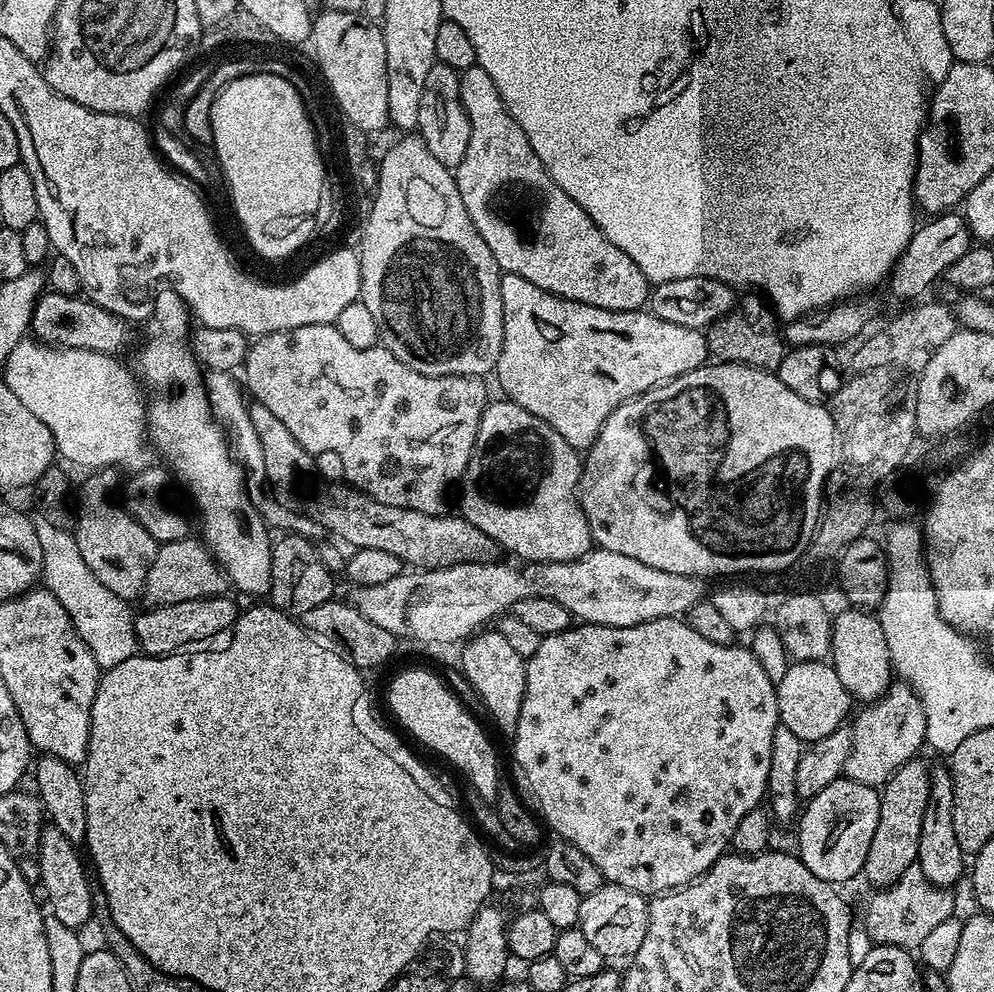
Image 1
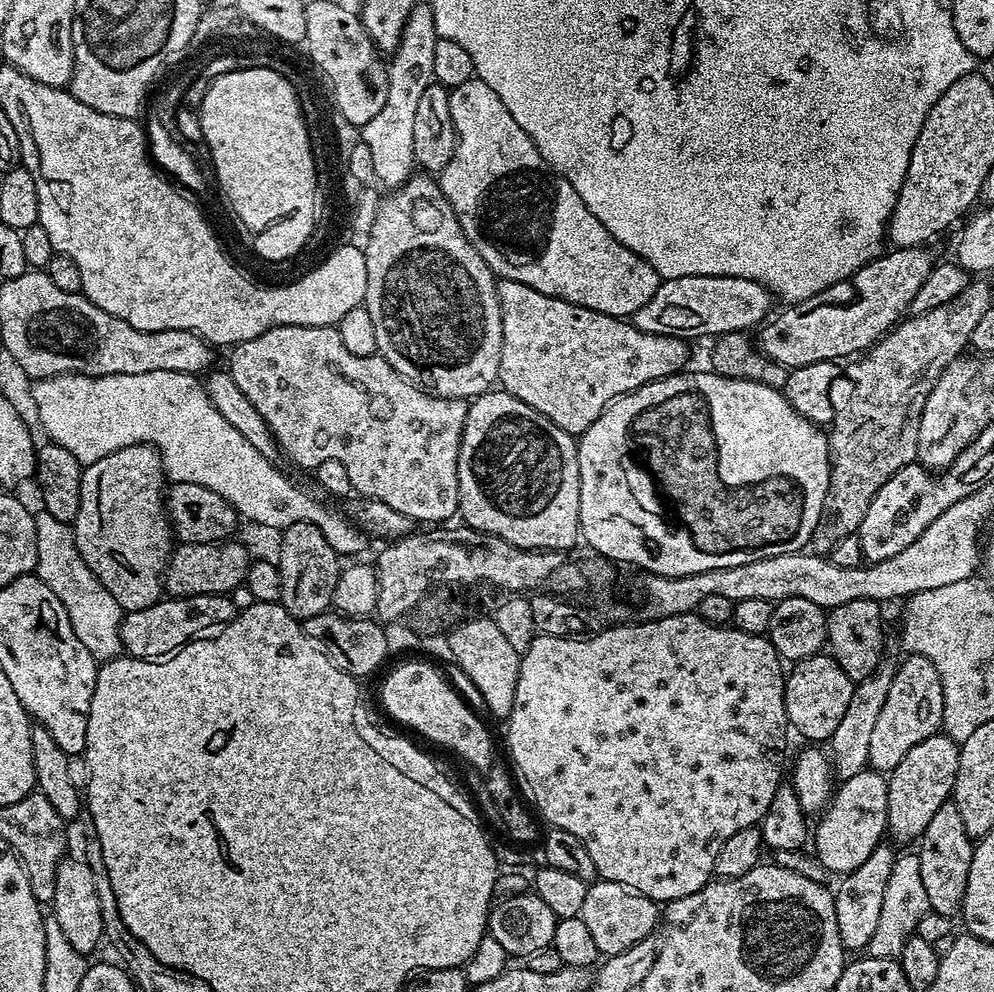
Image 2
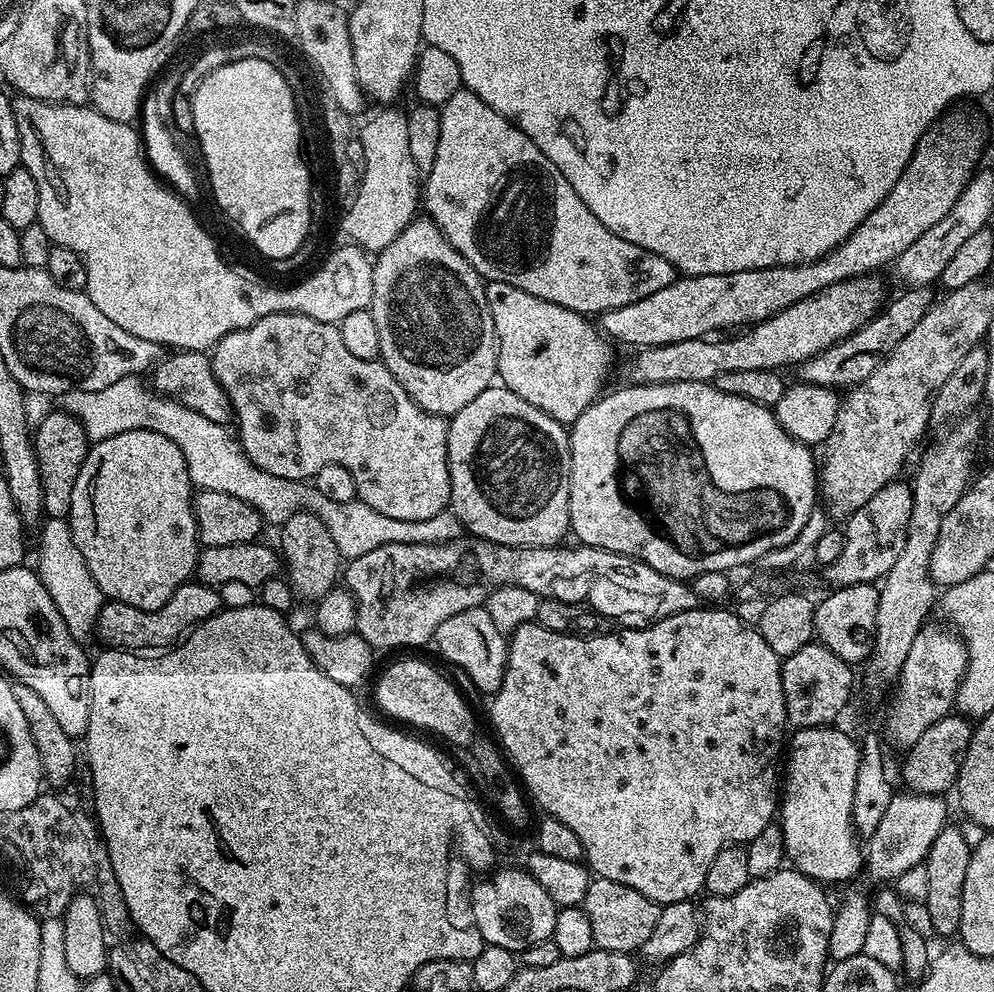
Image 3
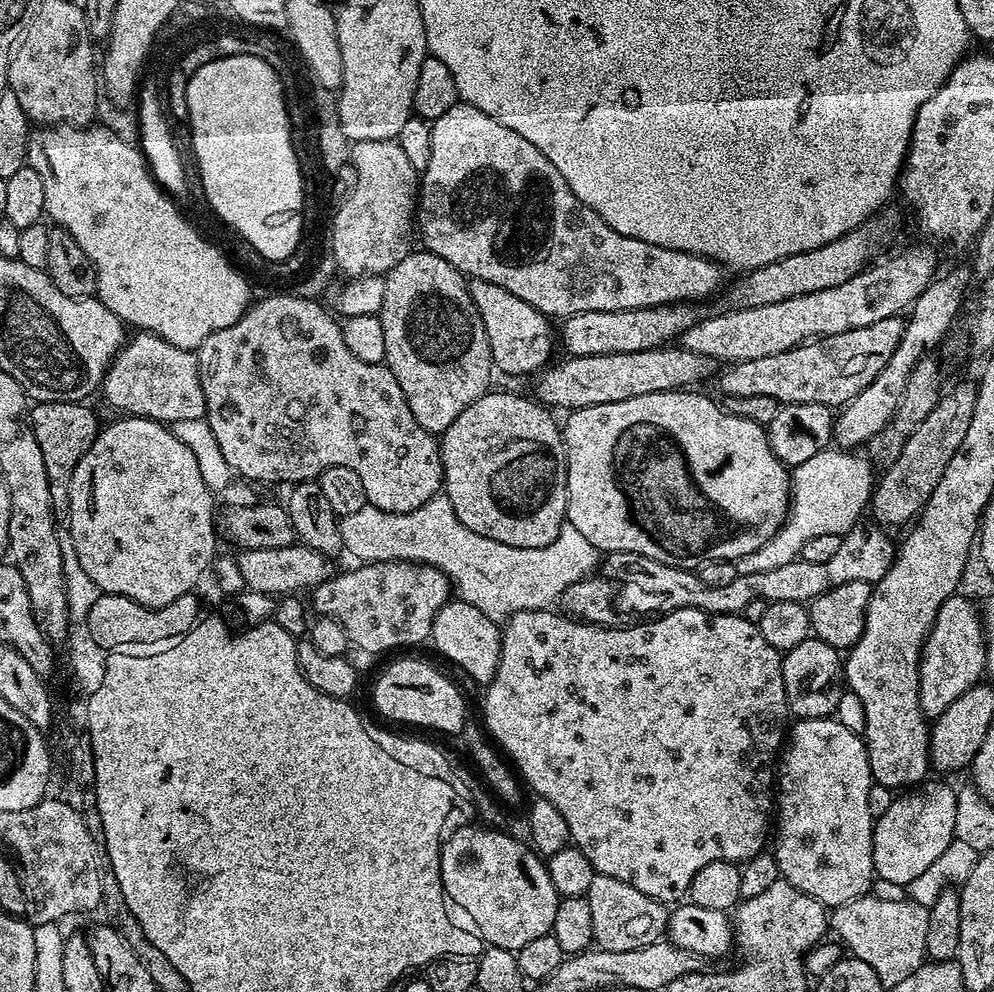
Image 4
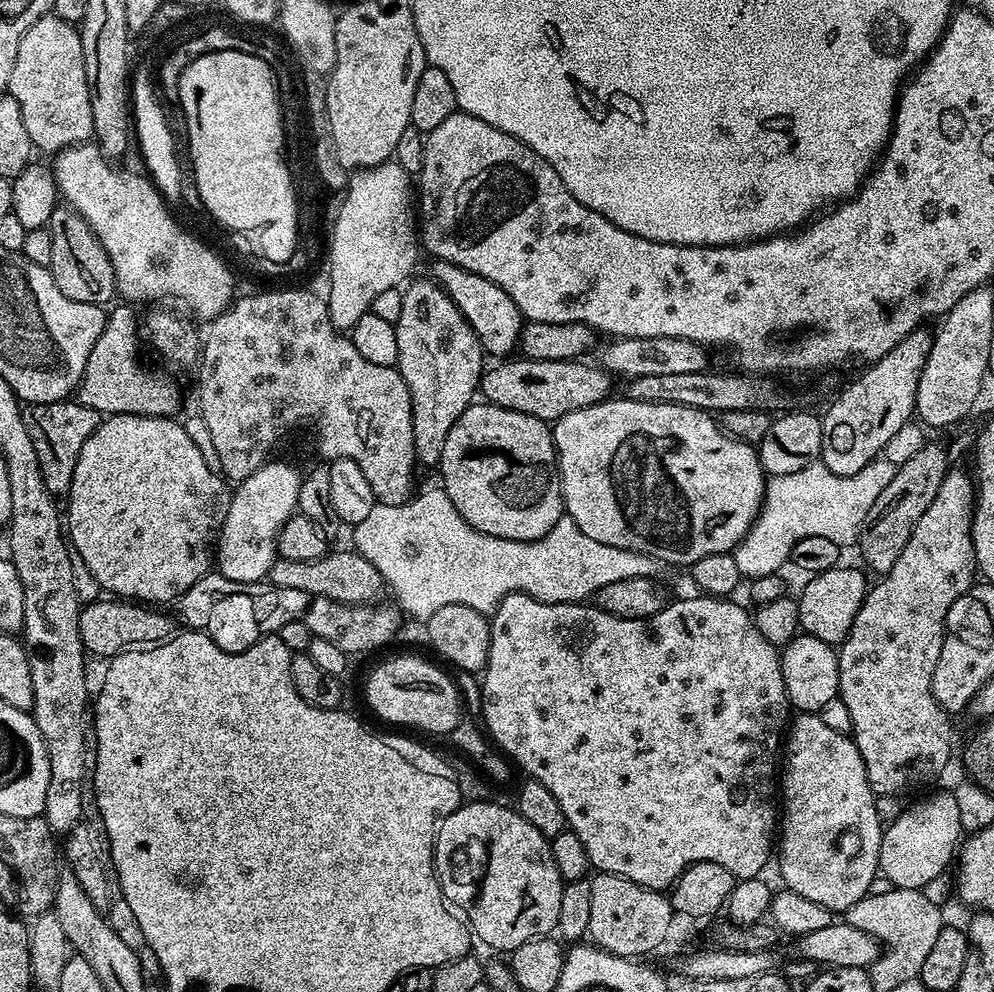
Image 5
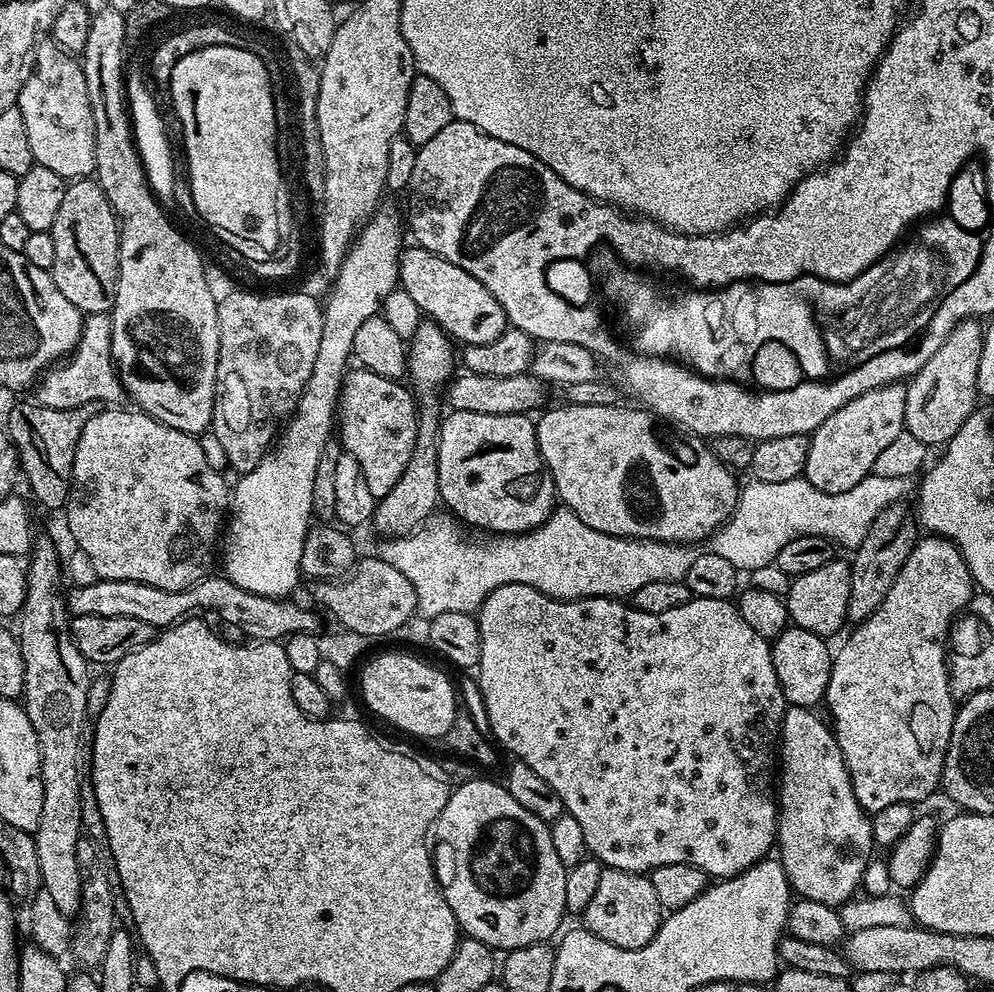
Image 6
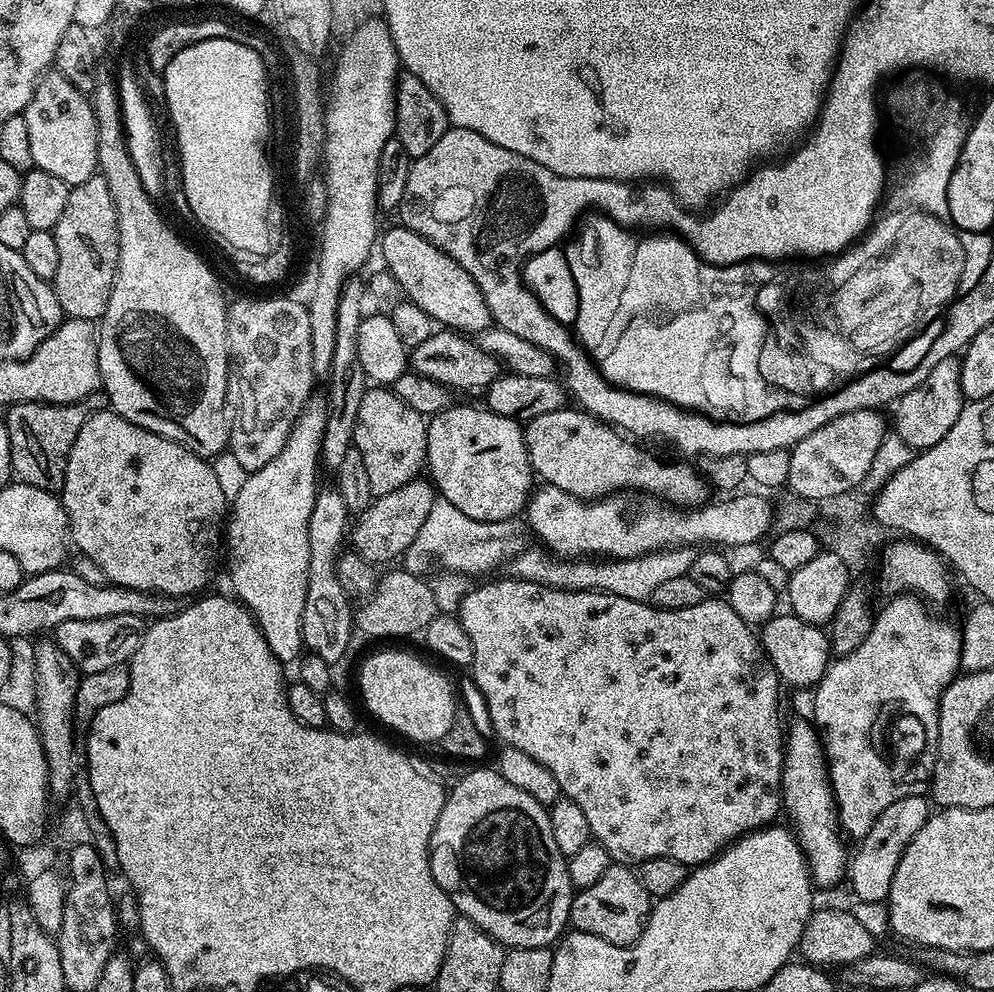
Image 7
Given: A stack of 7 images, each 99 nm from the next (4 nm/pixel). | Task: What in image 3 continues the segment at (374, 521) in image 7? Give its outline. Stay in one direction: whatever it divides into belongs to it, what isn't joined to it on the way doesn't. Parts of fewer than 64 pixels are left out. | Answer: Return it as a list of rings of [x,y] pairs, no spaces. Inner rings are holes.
[[[431,218],[413,219],[411,224],[375,257],[372,265],[372,303],[370,311],[378,326],[380,360],[398,378],[410,398],[424,412],[450,418],[462,406],[474,402],[482,390],[493,387],[497,379],[496,331],[486,302],[486,283],[450,241],[440,233]]]

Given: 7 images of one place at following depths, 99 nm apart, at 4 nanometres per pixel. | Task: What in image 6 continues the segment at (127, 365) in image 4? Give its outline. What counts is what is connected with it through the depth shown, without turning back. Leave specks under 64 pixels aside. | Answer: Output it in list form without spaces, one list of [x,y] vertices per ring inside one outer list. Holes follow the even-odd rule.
[[[90,312],[84,316],[82,334],[70,355],[53,364],[41,375],[35,385],[35,403],[54,410],[70,410],[83,406],[86,402],[102,402],[106,406],[116,406],[125,399],[126,393],[120,383],[116,364],[112,361],[110,350],[110,326],[112,317],[106,312]]]

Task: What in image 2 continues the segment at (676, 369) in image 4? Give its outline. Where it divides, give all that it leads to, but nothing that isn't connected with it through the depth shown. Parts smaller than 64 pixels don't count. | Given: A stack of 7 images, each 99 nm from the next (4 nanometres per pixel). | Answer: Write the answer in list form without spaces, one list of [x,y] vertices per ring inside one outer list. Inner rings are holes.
[[[924,246],[893,247],[892,252],[885,251],[859,268],[853,276],[834,282],[834,286],[814,294],[814,298],[781,307],[781,312],[777,311],[759,329],[759,351],[789,370],[810,366],[814,362],[840,362],[843,356],[855,357],[867,352],[909,311],[918,288],[934,265],[928,250]]]

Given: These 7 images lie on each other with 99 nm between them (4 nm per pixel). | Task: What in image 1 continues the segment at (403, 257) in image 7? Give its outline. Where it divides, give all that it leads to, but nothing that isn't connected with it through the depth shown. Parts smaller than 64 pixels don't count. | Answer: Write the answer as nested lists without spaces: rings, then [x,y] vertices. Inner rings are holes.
[[[503,273],[500,293],[504,307],[504,341],[494,376],[500,379],[500,388],[507,399],[530,410],[542,422],[554,426],[566,442],[577,450],[587,450],[598,438],[606,418],[629,398],[641,396],[666,380],[682,378],[690,370],[698,370],[709,363],[707,331],[690,326],[674,326],[652,315],[651,311],[611,312],[598,306],[564,300],[543,292],[534,282],[526,282],[518,274]]]

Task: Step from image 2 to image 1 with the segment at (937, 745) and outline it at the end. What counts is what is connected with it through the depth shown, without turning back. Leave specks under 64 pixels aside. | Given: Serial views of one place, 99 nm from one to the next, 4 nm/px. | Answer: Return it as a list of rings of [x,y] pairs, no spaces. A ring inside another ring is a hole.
[[[907,760],[879,789],[878,827],[874,829],[862,873],[863,879],[873,884],[873,889],[890,887],[916,863],[918,842],[922,838],[922,814],[926,814],[926,802],[930,798],[930,768],[922,760]]]

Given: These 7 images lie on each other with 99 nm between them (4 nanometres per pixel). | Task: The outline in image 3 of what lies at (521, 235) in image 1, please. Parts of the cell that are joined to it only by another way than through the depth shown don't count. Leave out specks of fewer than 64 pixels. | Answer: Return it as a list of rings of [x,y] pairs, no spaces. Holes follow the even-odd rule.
[[[462,86],[442,105],[439,114],[438,158],[434,158],[434,166],[426,173],[422,184],[422,208],[423,211],[424,208],[428,211],[425,213],[437,224],[440,233],[450,241],[454,250],[458,250],[458,254],[462,254],[462,258],[466,258],[466,262],[470,262],[470,266],[474,266],[474,270],[485,281],[506,282],[518,290],[526,290],[526,294],[534,294],[534,298],[546,298],[546,302],[566,306],[575,312],[599,314],[609,312],[611,308],[626,306],[630,302],[638,302],[638,298],[646,298],[646,294],[654,294],[657,290],[662,290],[662,286],[670,286],[678,279],[675,266],[666,262],[666,258],[658,258],[658,254],[642,250],[642,246],[634,246],[634,242],[630,242],[628,238],[618,238],[618,234],[606,230],[606,226],[602,226],[602,222],[598,222],[598,218],[590,214],[590,206],[586,206],[586,202],[582,202],[582,198],[574,194],[574,186],[570,186],[570,182],[562,178],[562,170],[558,170],[558,166],[554,166],[554,162],[550,162],[550,158],[546,158],[546,154],[542,154],[542,150],[534,146],[534,142],[530,142],[523,130],[503,116],[499,108],[486,106],[486,102],[478,98],[478,94]]]

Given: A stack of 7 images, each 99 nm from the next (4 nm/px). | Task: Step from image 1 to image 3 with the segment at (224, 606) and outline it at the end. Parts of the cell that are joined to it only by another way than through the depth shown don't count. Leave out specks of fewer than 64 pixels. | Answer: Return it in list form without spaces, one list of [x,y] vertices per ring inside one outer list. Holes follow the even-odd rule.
[[[189,582],[182,585],[178,590],[174,590],[174,594],[170,598],[170,602],[166,602],[166,606],[149,612],[138,610],[126,602],[108,600],[98,614],[96,636],[104,643],[104,646],[122,648],[126,652],[143,653],[144,648],[168,650],[181,638],[187,637],[189,633],[199,628],[202,622],[206,622],[211,616],[216,615],[221,608],[219,591],[203,582]]]

